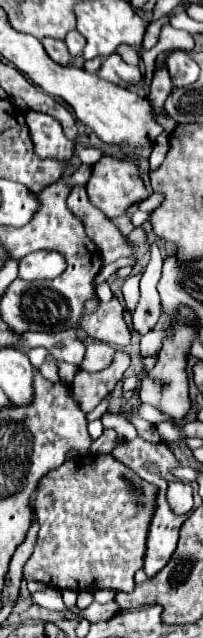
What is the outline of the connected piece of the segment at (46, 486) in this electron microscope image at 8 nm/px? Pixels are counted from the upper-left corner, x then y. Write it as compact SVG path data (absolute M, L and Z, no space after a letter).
M89 455L75 461L65 461L61 467L49 471L37 486L38 493L32 505L39 523L39 535L31 557L23 567L25 581L39 581L53 589L95 591L113 589L131 593L133 575L143 567L143 551L147 539L147 523L153 511L155 487L143 483L137 475L127 471L123 463L111 455Z

